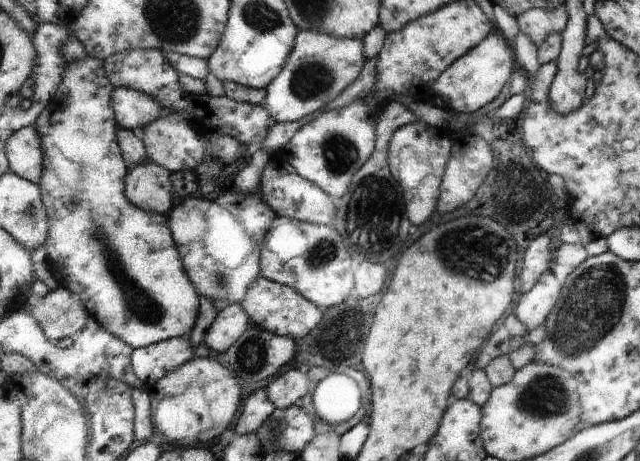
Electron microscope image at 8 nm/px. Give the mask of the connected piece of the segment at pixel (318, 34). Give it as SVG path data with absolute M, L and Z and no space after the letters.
M301 29L297 35L297 47L289 57L289 65L267 87L267 95L261 105L269 111L275 123L297 123L301 119L309 119L333 101L341 99L345 91L361 79L367 63L369 57L365 53L365 39L335 37L323 31Z

